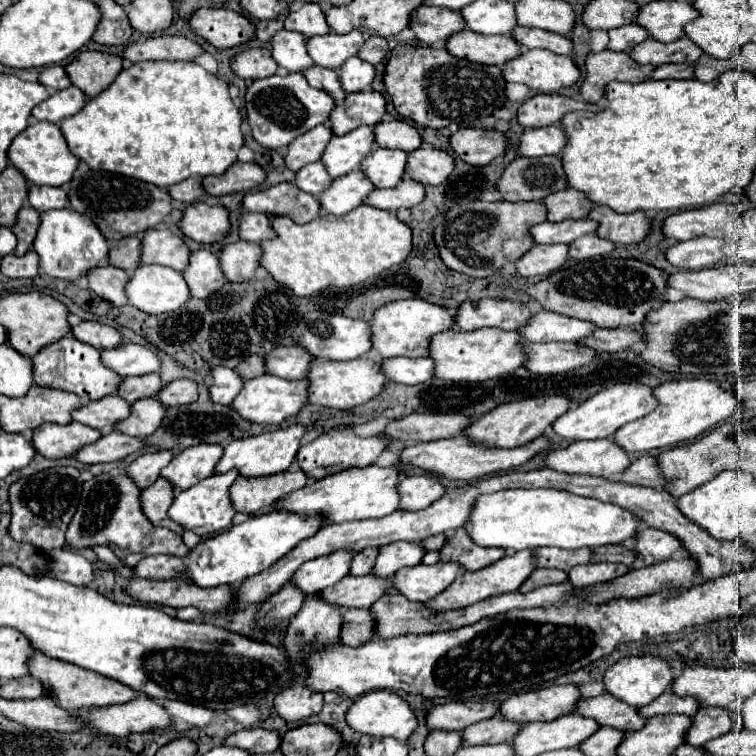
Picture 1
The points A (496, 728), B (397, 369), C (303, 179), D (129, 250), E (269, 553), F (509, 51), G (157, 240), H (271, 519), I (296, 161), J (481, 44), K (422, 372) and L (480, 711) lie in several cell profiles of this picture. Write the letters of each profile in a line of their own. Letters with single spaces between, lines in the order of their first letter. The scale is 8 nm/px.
A
B K
C
D
E H
F J
G
I
L

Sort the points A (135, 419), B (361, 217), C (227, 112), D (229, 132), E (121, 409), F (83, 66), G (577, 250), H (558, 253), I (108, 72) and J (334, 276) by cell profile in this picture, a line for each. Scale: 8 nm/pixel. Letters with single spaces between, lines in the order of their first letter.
A
B J
C D
E
F I
G
H

